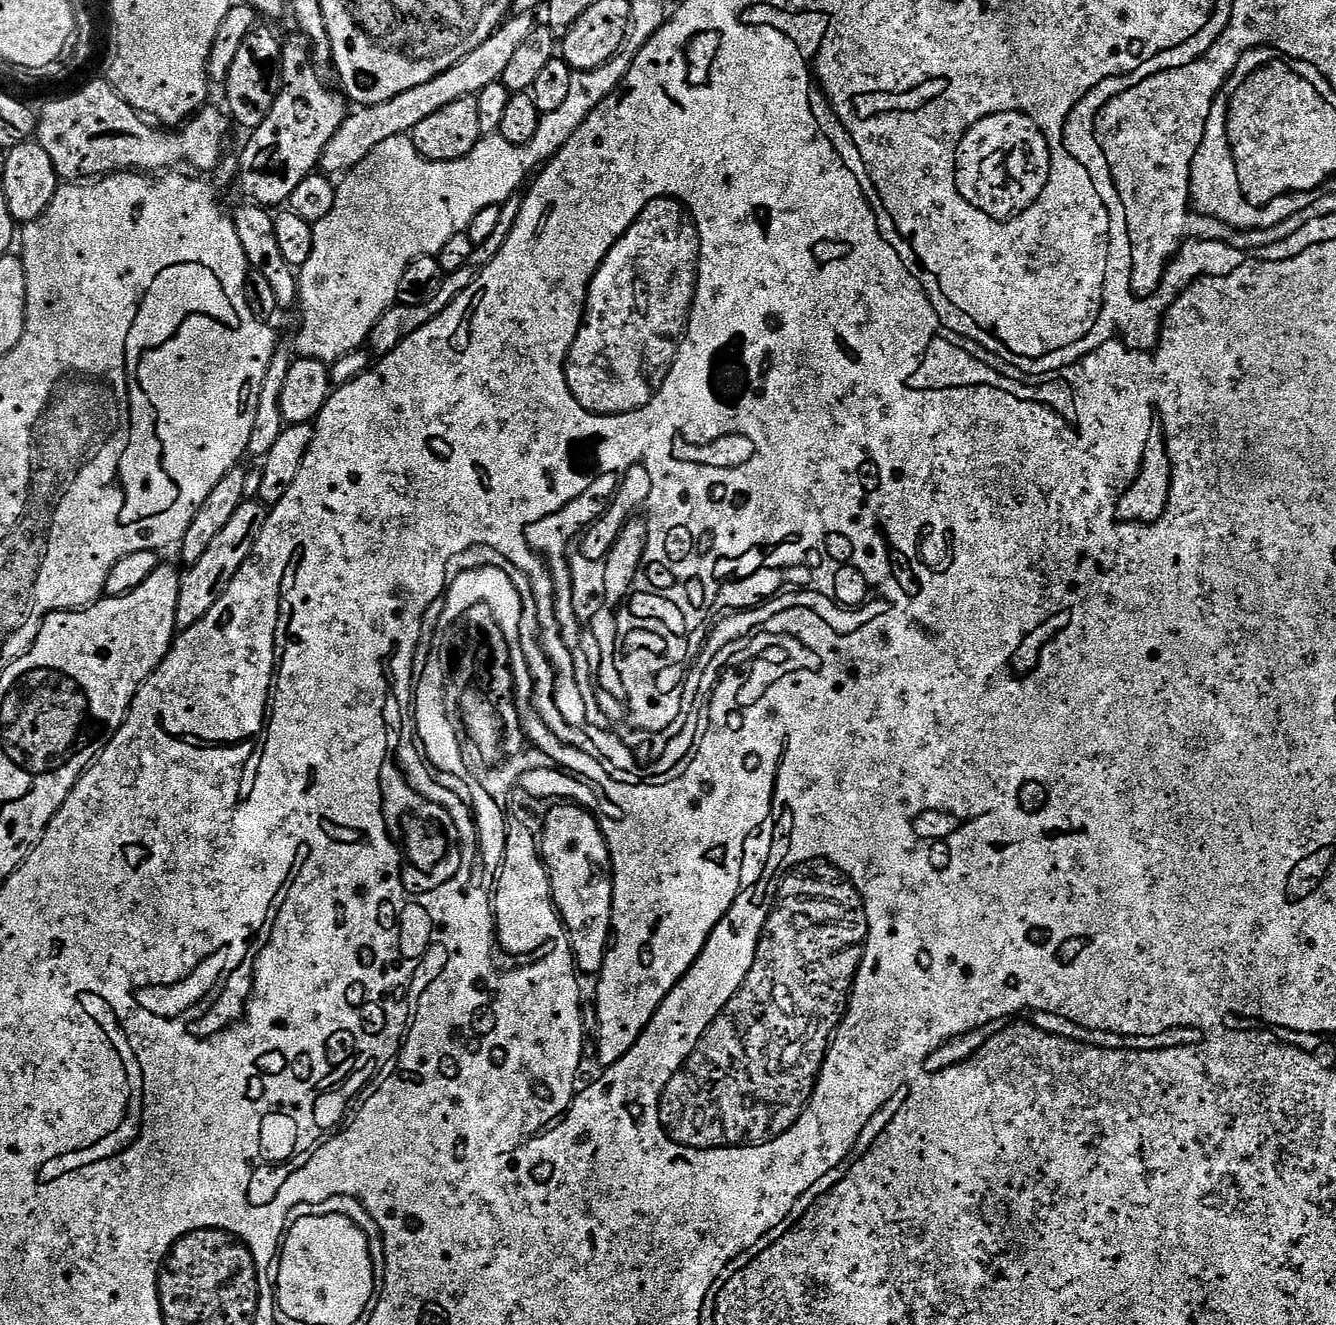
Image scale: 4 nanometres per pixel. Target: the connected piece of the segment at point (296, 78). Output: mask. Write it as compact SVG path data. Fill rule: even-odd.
M296 44L283 45L280 86L274 106L270 106L264 121L251 129L249 136L252 137L240 152L240 188L249 201L261 206L287 205L298 182L317 167L326 142L334 136L334 130L342 126L350 111L345 97L335 87L327 88L329 85L316 76L313 67L296 68L299 52Z

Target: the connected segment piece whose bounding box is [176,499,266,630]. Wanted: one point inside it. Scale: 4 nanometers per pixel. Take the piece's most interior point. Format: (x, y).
(206, 580)

